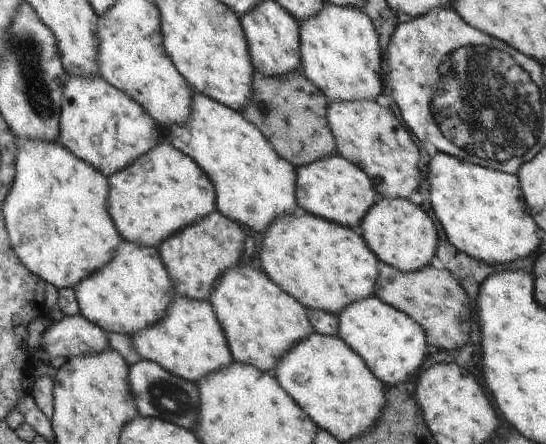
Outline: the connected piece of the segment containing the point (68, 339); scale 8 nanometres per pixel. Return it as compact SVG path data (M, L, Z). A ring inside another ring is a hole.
M83 315L66 316L45 328L41 340L49 358L100 355L110 346L109 332Z

